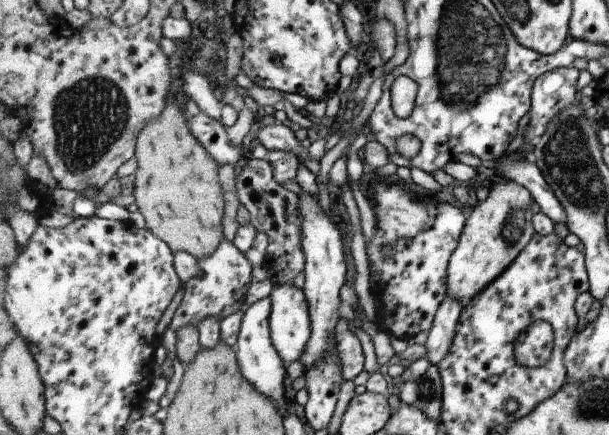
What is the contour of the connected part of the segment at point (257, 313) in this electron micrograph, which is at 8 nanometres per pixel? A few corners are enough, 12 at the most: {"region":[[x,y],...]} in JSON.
{"region":[[269,295],[245,310],[238,360],[289,415],[288,362],[272,338]]}

